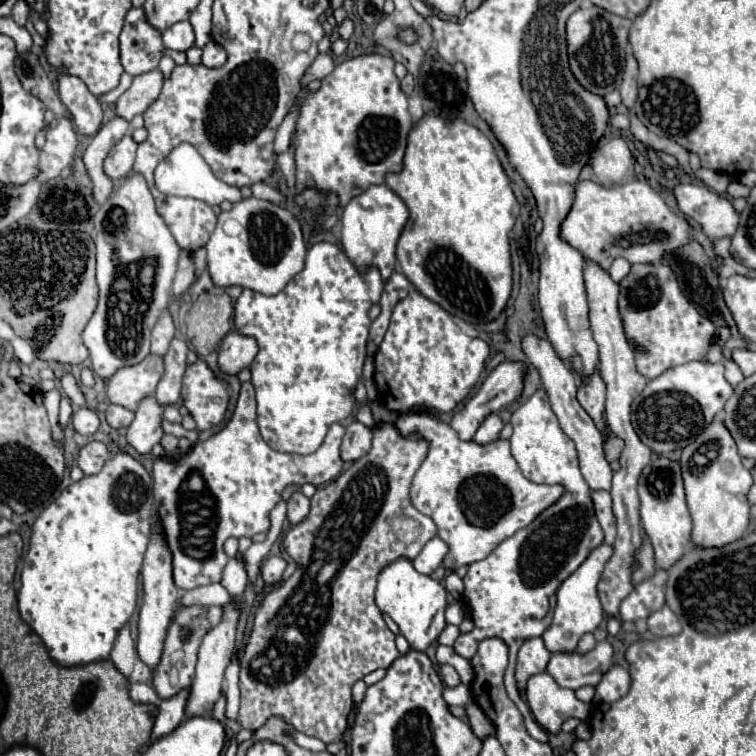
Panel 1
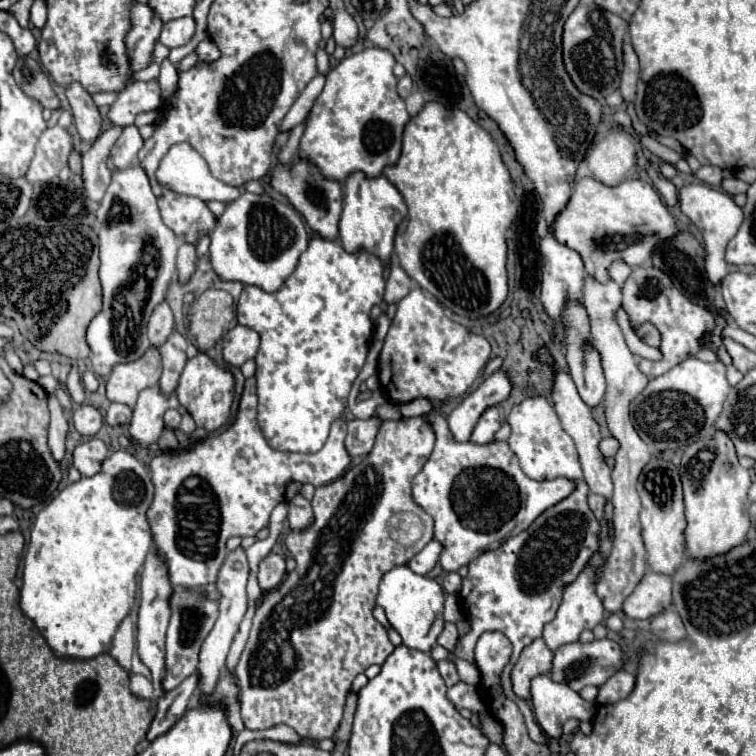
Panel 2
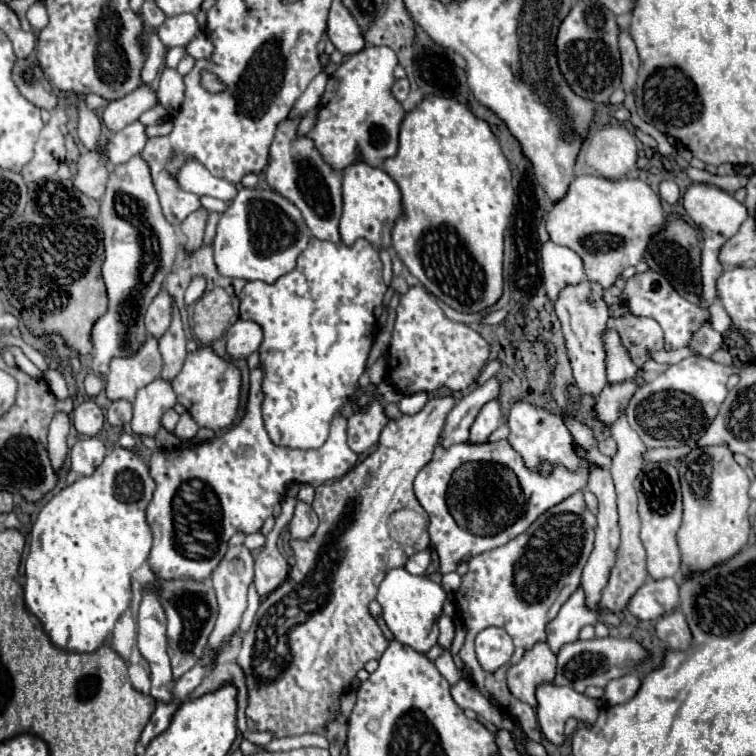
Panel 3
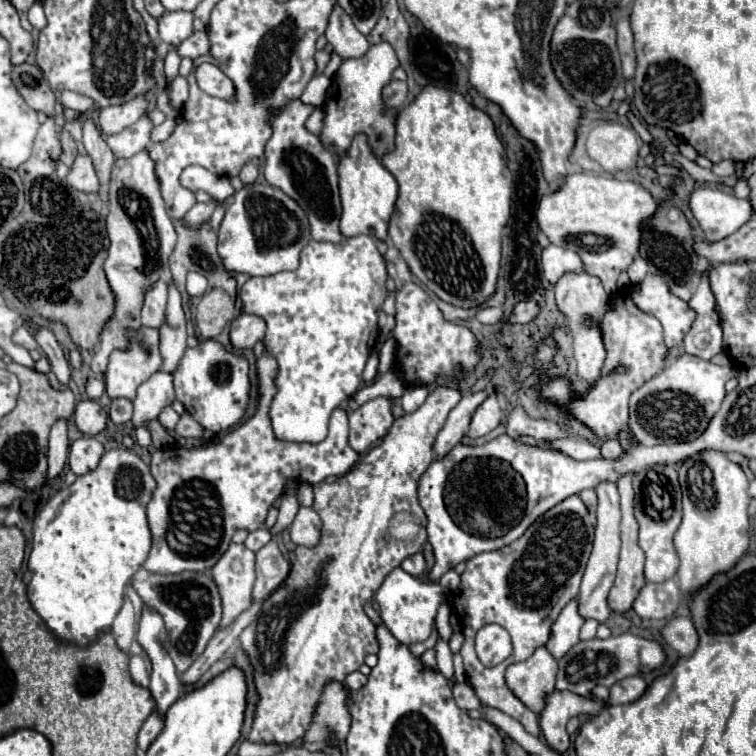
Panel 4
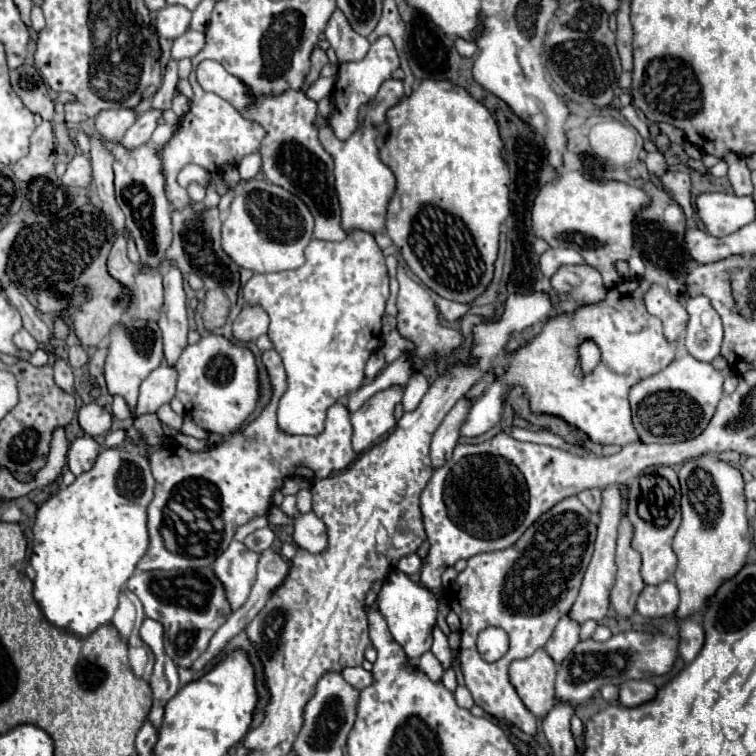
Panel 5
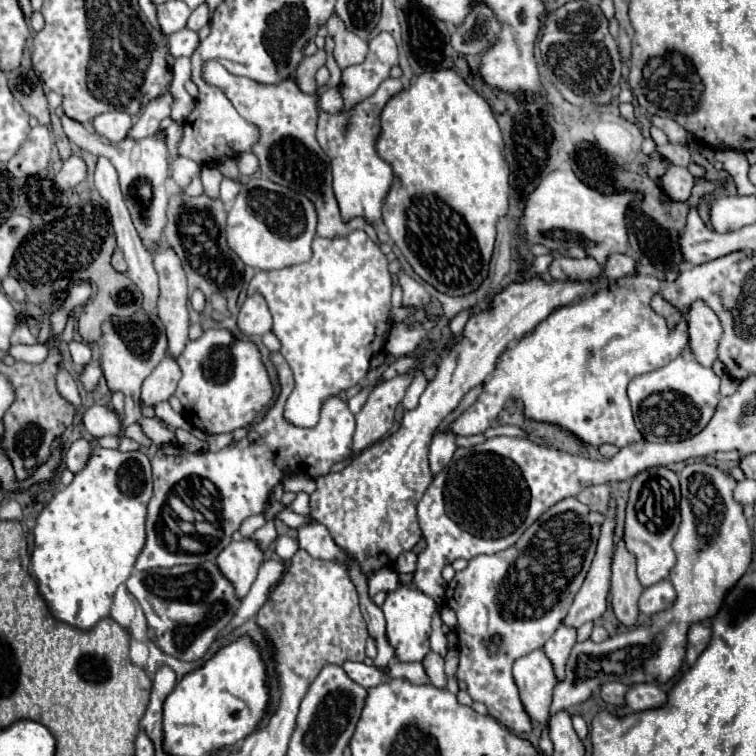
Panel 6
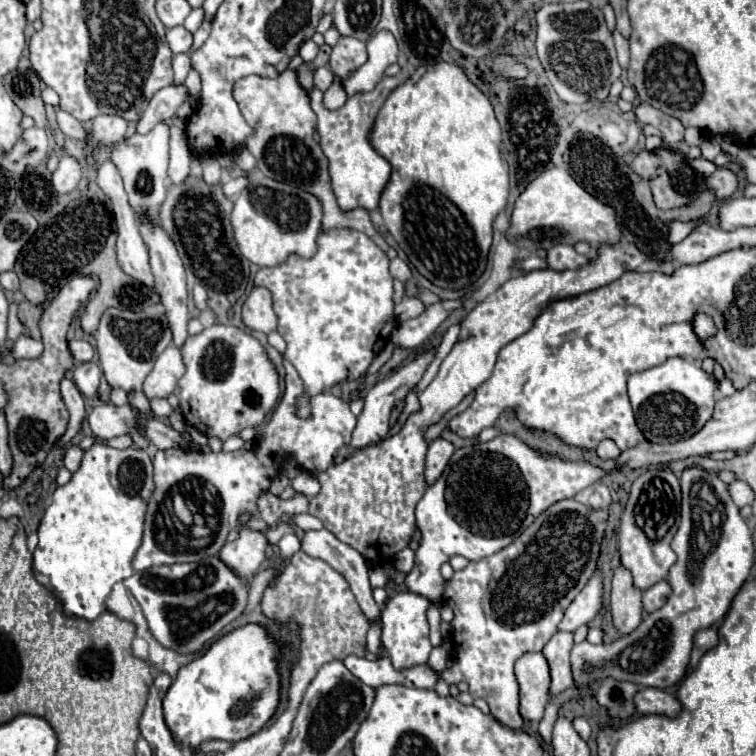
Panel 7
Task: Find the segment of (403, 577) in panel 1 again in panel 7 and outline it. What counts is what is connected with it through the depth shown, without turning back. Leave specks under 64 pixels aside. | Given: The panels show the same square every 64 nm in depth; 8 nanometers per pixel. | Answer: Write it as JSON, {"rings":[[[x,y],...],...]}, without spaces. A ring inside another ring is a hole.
{"rings":[[[404,590],[390,596],[390,600],[382,608],[382,646],[386,648],[394,668],[410,668],[416,664],[426,664],[432,644],[428,640],[428,620],[426,610],[430,606],[430,600]]]}

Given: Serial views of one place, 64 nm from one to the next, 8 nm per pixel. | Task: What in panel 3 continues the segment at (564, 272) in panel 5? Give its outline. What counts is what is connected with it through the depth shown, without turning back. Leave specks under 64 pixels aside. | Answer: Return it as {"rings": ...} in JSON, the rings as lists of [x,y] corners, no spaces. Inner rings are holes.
{"rings":[[[584,280],[576,286],[564,288],[564,292],[560,292],[560,300],[556,300],[556,316],[562,324],[566,352],[576,386],[582,394],[590,394],[594,398],[608,384],[604,372],[604,348],[600,348],[600,328],[604,328],[604,324],[610,318],[608,308],[592,308],[592,300],[596,300],[596,292],[600,292],[600,284]]]}

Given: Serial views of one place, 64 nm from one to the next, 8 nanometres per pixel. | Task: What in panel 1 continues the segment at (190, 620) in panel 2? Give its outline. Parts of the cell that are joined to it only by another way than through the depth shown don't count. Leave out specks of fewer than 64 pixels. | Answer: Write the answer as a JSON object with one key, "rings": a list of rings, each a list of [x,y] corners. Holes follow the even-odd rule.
{"rings":[[[190,606],[190,608],[178,610],[178,616],[168,630],[162,658],[160,658],[158,666],[152,670],[152,686],[160,700],[168,700],[168,698],[176,696],[180,690],[190,688],[192,678],[194,678],[196,652],[200,648],[200,642],[202,642],[204,634],[220,622],[220,618],[222,618],[222,608],[214,608],[214,606]]]}

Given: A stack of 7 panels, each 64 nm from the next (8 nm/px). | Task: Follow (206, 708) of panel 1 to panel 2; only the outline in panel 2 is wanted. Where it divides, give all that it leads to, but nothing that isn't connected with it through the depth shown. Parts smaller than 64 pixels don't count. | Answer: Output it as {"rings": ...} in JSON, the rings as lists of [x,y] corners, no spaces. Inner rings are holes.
{"rings":[[[236,548],[234,552],[230,552],[226,556],[226,560],[218,572],[218,580],[216,580],[216,586],[222,594],[222,598],[218,602],[220,604],[220,616],[218,616],[212,632],[206,636],[202,650],[200,650],[200,662],[198,662],[198,690],[200,690],[200,694],[206,694],[206,696],[212,694],[216,688],[216,682],[224,670],[230,644],[232,644],[232,640],[238,632],[238,626],[244,618],[244,612],[248,608],[248,604],[246,604],[246,582],[248,582],[248,560],[246,560],[244,550]]]}

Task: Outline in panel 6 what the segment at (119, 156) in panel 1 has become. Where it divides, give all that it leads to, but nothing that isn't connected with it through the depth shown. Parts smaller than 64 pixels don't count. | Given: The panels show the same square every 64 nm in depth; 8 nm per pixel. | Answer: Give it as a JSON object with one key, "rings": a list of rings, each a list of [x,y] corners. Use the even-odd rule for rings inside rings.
{"rings":[[[166,94],[166,96],[160,98],[160,100],[156,100],[156,98],[150,100],[150,102],[146,104],[142,116],[138,118],[138,122],[130,128],[128,138],[132,138],[132,140],[142,140],[142,138],[152,136],[152,134],[158,130],[162,118],[168,118],[168,116],[170,116],[170,108],[172,108],[172,96],[170,96],[170,94]]]}

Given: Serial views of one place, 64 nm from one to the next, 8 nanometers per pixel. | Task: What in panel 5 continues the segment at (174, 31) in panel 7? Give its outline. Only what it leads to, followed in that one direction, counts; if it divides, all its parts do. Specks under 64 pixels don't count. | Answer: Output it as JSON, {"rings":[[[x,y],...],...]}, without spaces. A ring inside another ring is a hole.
{"rings":[[[188,30],[184,36],[180,36],[180,40],[174,40],[172,56],[176,60],[192,58],[192,56],[196,56],[204,48],[204,44],[206,44],[206,40],[204,40],[204,34],[202,32]]]}

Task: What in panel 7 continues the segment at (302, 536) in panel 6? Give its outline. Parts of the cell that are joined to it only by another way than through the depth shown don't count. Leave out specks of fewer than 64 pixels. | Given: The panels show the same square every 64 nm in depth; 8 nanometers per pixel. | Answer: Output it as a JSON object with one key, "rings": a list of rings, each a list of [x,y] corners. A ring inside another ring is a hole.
{"rings":[[[322,528],[322,530],[304,532],[302,550],[312,558],[320,558],[320,560],[328,562],[350,582],[350,588],[352,588],[364,616],[370,620],[370,624],[374,624],[380,618],[382,610],[374,602],[372,588],[368,582],[368,564],[354,548],[348,548],[348,544],[336,540],[336,536],[332,532]]]}

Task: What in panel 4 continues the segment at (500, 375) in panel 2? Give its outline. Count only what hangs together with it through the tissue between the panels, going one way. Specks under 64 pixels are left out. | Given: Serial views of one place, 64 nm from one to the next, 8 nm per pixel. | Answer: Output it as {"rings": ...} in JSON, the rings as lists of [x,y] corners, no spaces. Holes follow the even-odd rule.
{"rings":[[[488,390],[466,394],[456,404],[456,408],[452,408],[452,412],[446,418],[444,428],[440,430],[440,434],[436,436],[436,442],[434,442],[434,452],[436,452],[438,458],[446,456],[468,434],[468,426],[470,426],[472,414],[488,398],[488,394],[490,394]]]}

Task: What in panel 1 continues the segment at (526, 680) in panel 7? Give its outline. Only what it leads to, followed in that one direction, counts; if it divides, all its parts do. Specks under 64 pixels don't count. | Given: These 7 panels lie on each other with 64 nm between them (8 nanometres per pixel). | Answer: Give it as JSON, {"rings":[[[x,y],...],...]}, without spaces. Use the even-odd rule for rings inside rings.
{"rings":[[[528,638],[518,652],[518,664],[516,664],[518,688],[524,690],[524,680],[528,680],[528,676],[544,672],[548,660],[550,652],[546,650],[542,638]]]}

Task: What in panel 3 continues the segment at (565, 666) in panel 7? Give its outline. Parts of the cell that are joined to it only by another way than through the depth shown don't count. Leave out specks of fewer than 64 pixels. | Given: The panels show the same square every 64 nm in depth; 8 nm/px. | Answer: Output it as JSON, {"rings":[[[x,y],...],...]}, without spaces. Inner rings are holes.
{"rings":[[[578,586],[578,590],[564,602],[558,616],[550,624],[546,624],[546,642],[552,652],[556,654],[564,644],[576,642],[580,630],[586,624],[596,624],[600,620],[600,612],[600,606],[586,606],[586,594],[582,586]]]}

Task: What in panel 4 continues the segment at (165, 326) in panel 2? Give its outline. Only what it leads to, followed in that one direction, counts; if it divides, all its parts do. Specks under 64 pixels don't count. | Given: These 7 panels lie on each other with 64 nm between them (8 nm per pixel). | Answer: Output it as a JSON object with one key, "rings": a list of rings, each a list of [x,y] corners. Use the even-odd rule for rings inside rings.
{"rings":[[[158,280],[146,296],[142,308],[142,324],[148,328],[160,328],[166,320],[166,300],[168,300],[168,284]]]}

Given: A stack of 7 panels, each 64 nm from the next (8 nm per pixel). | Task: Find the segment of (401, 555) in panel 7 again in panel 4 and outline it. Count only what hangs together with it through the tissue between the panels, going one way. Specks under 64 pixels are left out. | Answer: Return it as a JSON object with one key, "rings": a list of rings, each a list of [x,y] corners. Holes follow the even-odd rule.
{"rings":[[[418,552],[418,554],[414,554],[414,556],[408,556],[404,562],[402,562],[402,566],[400,566],[404,572],[408,572],[408,574],[412,574],[412,576],[420,576],[422,572],[424,572],[424,568],[426,568],[426,560],[424,560],[424,554],[422,552]]]}

